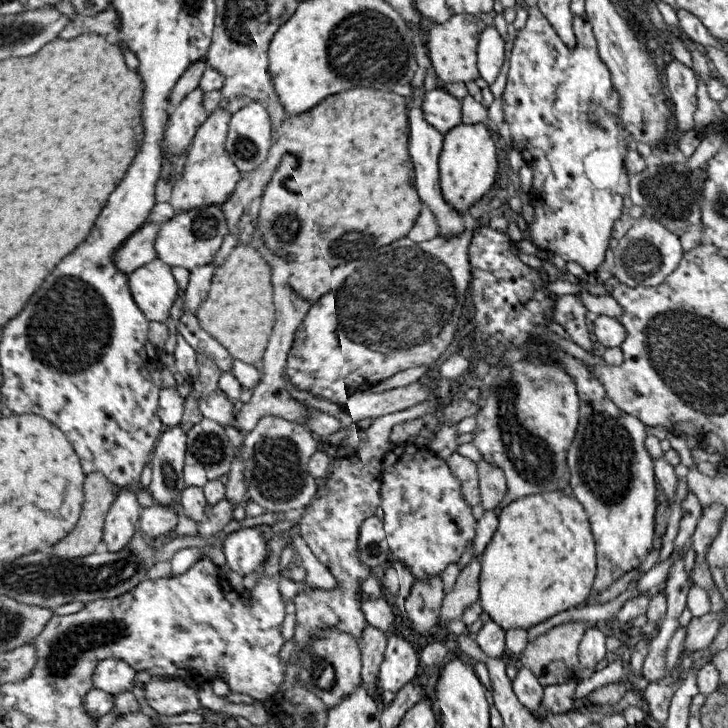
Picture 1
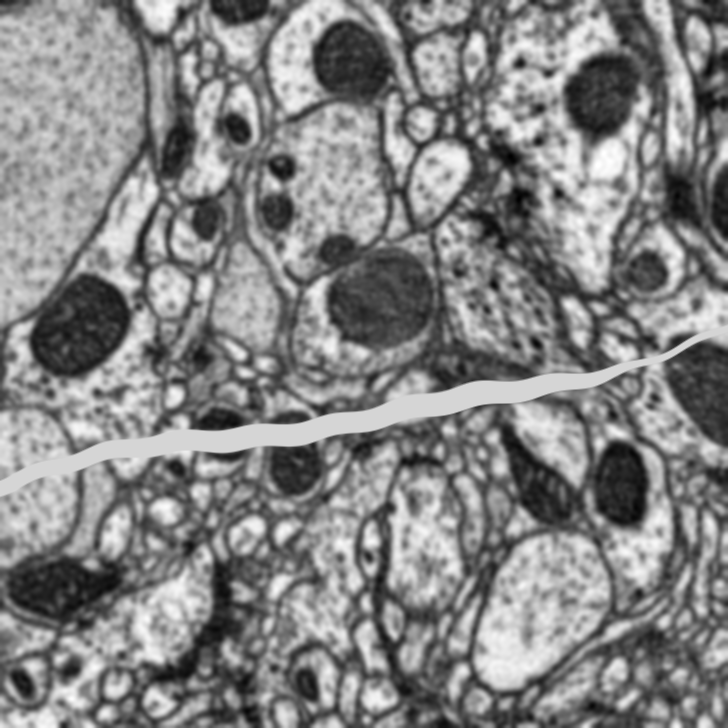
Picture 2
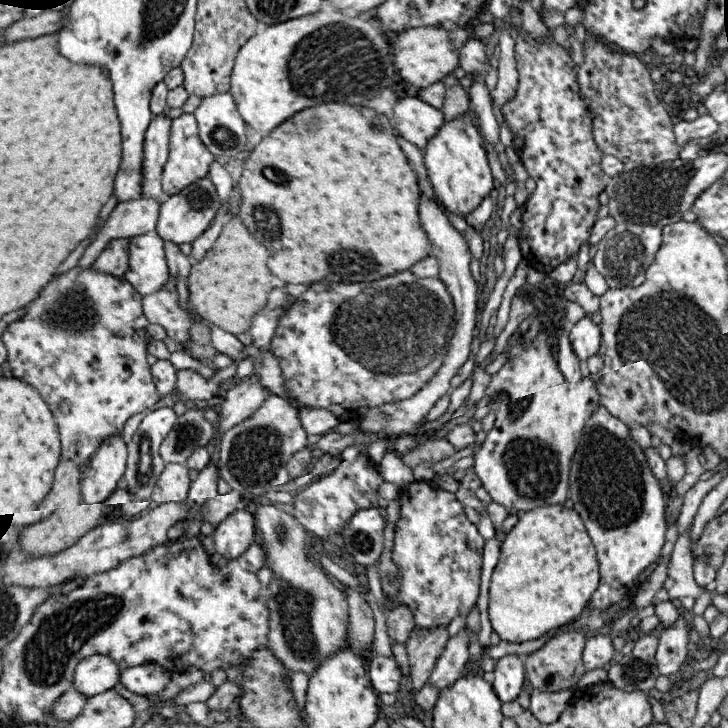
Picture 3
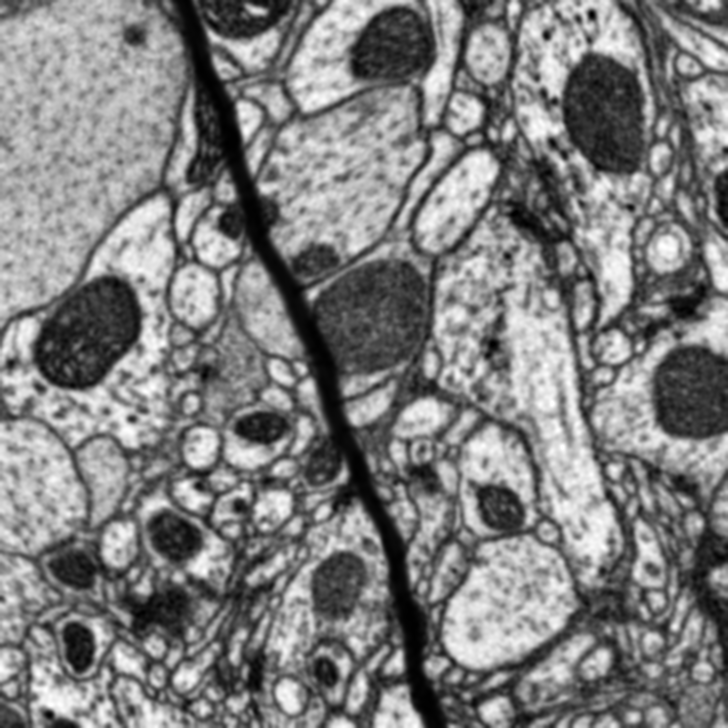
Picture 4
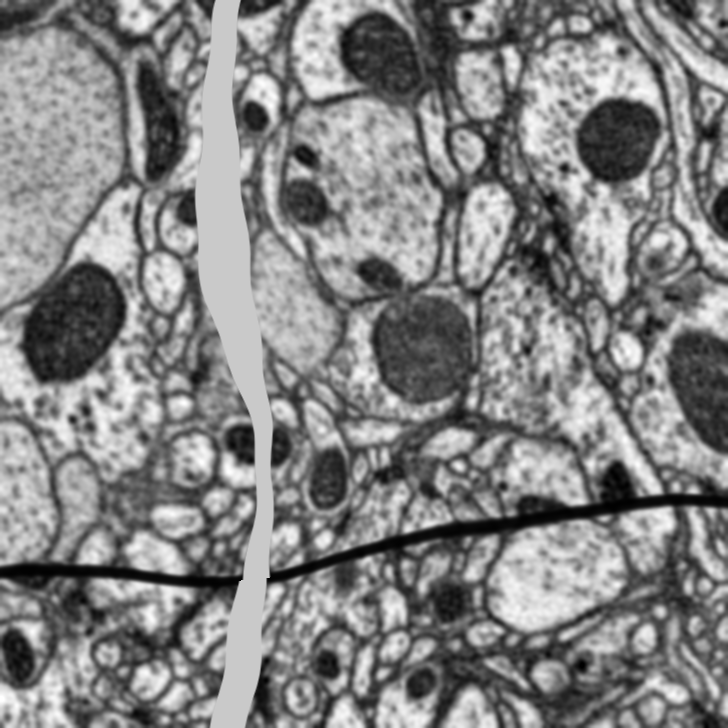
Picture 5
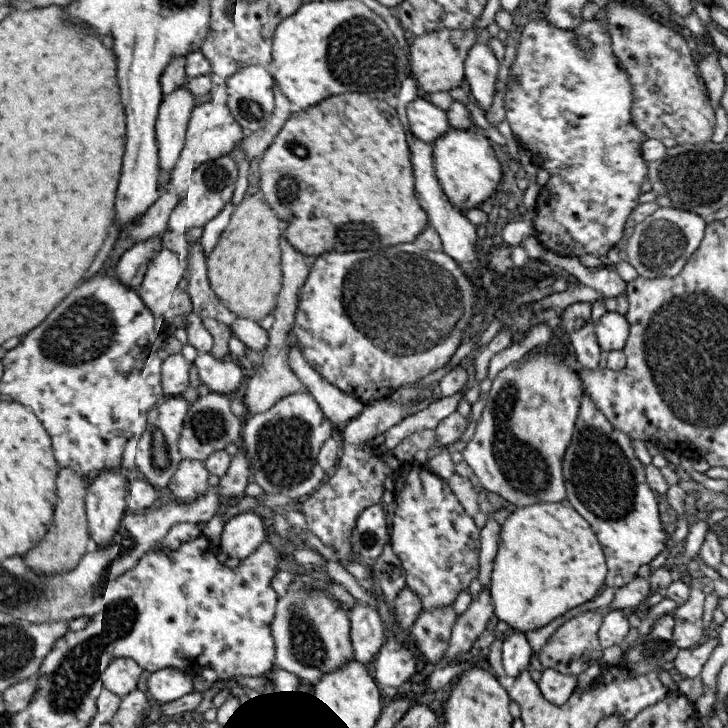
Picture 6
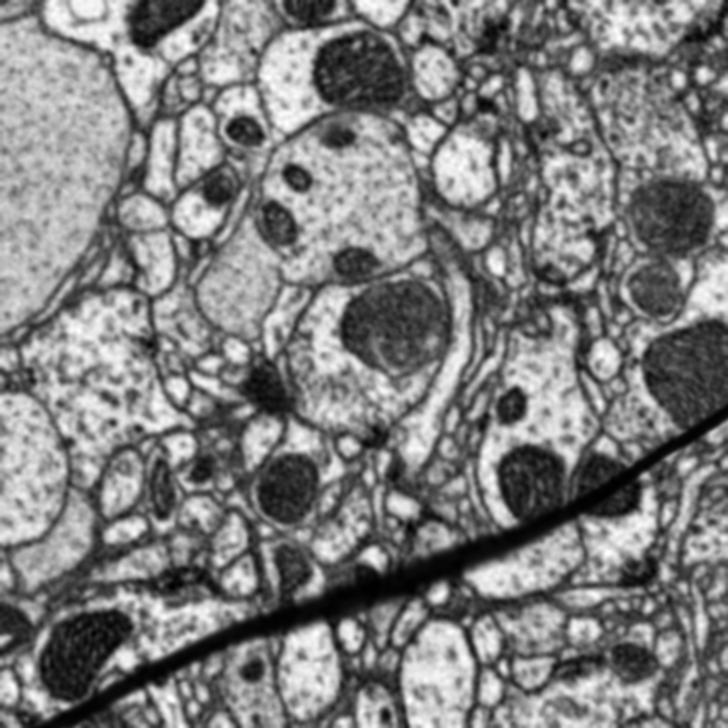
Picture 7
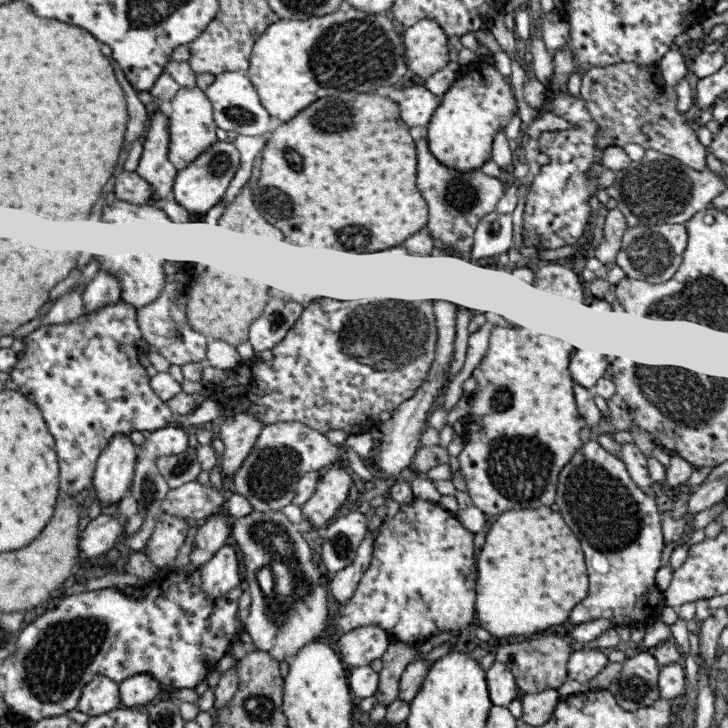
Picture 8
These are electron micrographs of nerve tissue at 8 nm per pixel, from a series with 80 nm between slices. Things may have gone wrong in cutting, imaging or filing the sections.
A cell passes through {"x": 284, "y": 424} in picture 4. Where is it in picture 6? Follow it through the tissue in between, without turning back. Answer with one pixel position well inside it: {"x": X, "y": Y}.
{"x": 209, "y": 425}

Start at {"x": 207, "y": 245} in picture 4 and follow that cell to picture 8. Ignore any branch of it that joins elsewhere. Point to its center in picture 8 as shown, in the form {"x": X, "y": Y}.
{"x": 202, "y": 186}

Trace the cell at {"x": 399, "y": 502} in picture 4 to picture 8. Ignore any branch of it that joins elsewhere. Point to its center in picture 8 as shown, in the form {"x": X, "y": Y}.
{"x": 422, "y": 577}

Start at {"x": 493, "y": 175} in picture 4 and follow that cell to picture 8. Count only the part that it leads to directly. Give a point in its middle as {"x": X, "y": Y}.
{"x": 460, "y": 135}

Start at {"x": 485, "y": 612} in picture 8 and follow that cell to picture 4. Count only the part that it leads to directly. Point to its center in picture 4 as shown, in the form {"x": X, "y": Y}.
{"x": 514, "y": 599}

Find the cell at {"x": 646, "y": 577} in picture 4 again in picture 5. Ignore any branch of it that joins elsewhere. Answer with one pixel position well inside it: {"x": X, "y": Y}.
{"x": 702, "y": 557}

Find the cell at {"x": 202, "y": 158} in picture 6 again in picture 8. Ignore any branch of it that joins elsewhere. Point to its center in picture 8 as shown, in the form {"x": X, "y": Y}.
{"x": 191, "y": 128}

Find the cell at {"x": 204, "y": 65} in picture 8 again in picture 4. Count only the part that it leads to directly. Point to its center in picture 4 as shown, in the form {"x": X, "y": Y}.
{"x": 244, "y": 0}

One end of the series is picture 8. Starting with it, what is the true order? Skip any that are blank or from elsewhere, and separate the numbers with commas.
8, 7, 3, 6, 1, 2, 5, 4

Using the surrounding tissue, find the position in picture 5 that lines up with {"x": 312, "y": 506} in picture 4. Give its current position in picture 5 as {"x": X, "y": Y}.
{"x": 321, "y": 531}

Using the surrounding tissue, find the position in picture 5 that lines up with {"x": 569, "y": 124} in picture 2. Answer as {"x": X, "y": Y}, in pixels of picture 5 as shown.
{"x": 590, "y": 162}

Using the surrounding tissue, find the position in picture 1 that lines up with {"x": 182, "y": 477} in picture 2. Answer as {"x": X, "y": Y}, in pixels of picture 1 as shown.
{"x": 179, "y": 484}

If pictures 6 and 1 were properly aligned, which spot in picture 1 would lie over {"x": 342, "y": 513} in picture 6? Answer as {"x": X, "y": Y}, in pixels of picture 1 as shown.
{"x": 336, "y": 525}

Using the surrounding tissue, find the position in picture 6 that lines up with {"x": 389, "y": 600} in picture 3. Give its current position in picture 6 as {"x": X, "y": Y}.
{"x": 389, "y": 594}

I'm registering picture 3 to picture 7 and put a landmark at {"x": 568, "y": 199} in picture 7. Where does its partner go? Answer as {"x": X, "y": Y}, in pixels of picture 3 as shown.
{"x": 552, "y": 185}

